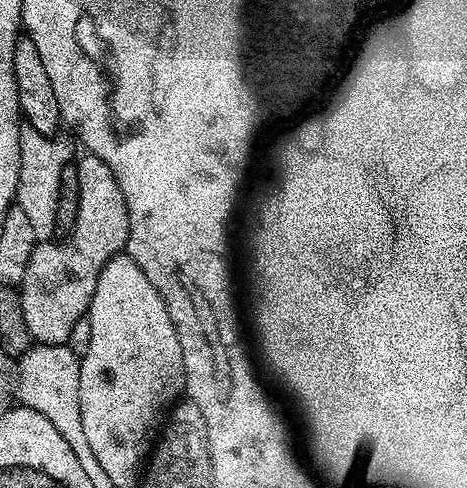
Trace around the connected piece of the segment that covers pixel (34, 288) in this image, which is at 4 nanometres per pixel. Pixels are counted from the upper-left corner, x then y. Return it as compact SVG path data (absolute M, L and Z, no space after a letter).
M90 153L78 160L79 208L75 222L75 234L70 241L39 241L29 257L29 265L25 269L25 277L18 288L21 309L25 313L25 325L29 325L29 333L36 344L57 346L66 344L69 333L73 333L73 325L84 318L91 310L93 293L97 289L97 277L101 277L101 269L112 257L120 254L127 246L129 237L129 213L125 205L125 197L117 185L117 177L113 177L113 169L101 161L101 157Z

